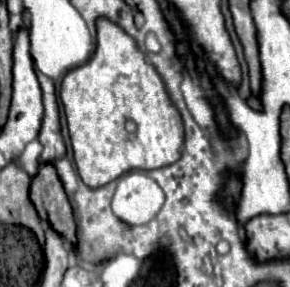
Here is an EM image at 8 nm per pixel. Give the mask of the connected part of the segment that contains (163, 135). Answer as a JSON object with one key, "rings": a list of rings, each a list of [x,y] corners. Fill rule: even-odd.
{"rings":[[[98,17],[96,29],[96,51],[84,65],[68,71],[60,87],[60,101],[68,121],[78,175],[90,189],[98,189],[132,169],[166,167],[180,159],[184,145],[184,123],[180,111],[172,103],[156,67],[146,61],[146,55],[138,49],[136,41],[118,23]]]}

